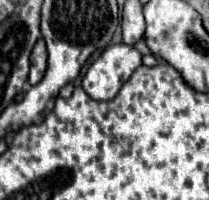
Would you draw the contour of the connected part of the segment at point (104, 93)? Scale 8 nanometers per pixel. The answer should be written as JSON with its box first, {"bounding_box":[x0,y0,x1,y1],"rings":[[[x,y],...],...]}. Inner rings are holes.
{"bounding_box":[84,44,142,100],"rings":[[[128,44],[108,46],[86,70],[84,90],[94,100],[112,100],[122,82],[126,82],[132,72],[142,64],[142,54]]]}

